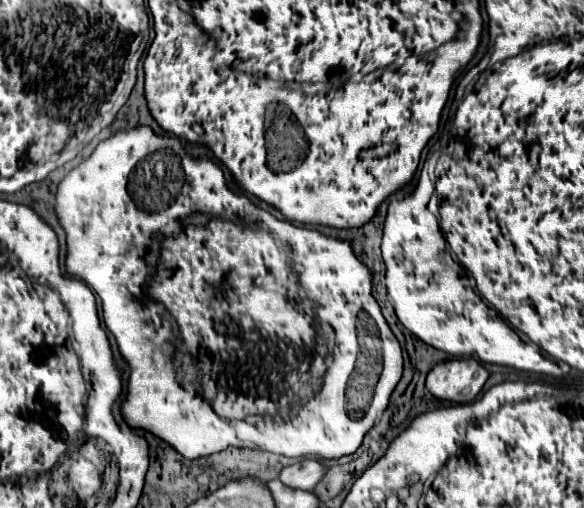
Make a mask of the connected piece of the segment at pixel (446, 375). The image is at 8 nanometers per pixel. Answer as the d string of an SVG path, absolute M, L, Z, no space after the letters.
M452 359L432 367L426 377L426 389L436 399L452 403L470 403L482 391L488 371L474 359Z

